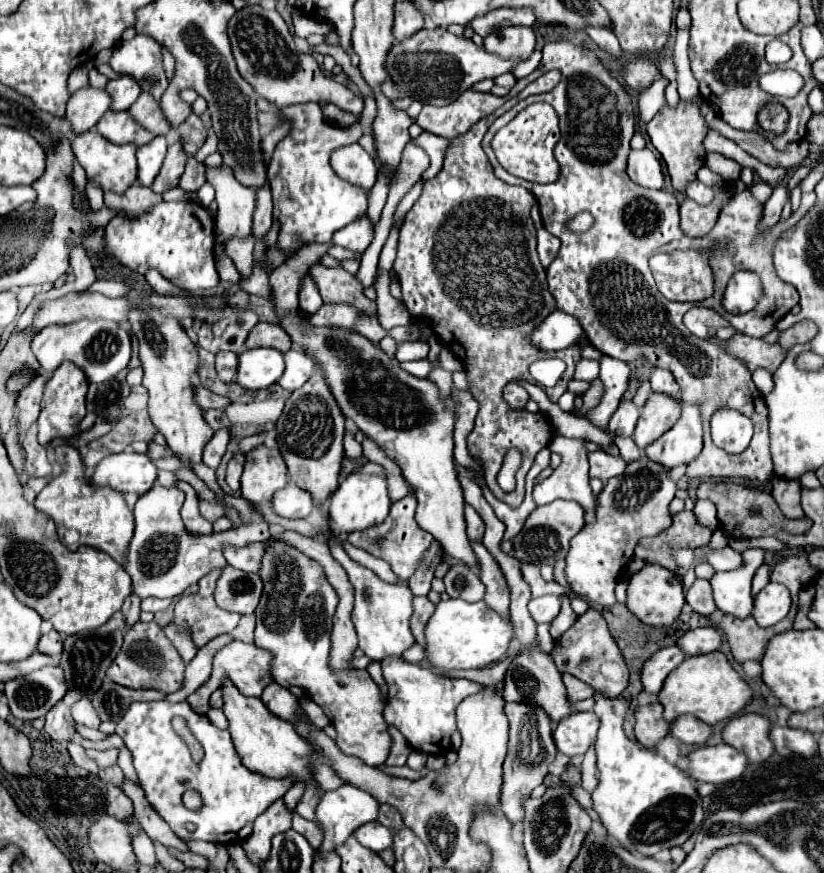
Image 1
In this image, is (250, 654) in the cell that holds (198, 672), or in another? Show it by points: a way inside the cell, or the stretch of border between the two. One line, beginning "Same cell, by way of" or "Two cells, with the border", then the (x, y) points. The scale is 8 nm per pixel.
Two cells, with the border (187, 700), (189, 695), (202, 688), (211, 678), (212, 664), (216, 652), (219, 652), (225, 645), (228, 645)

